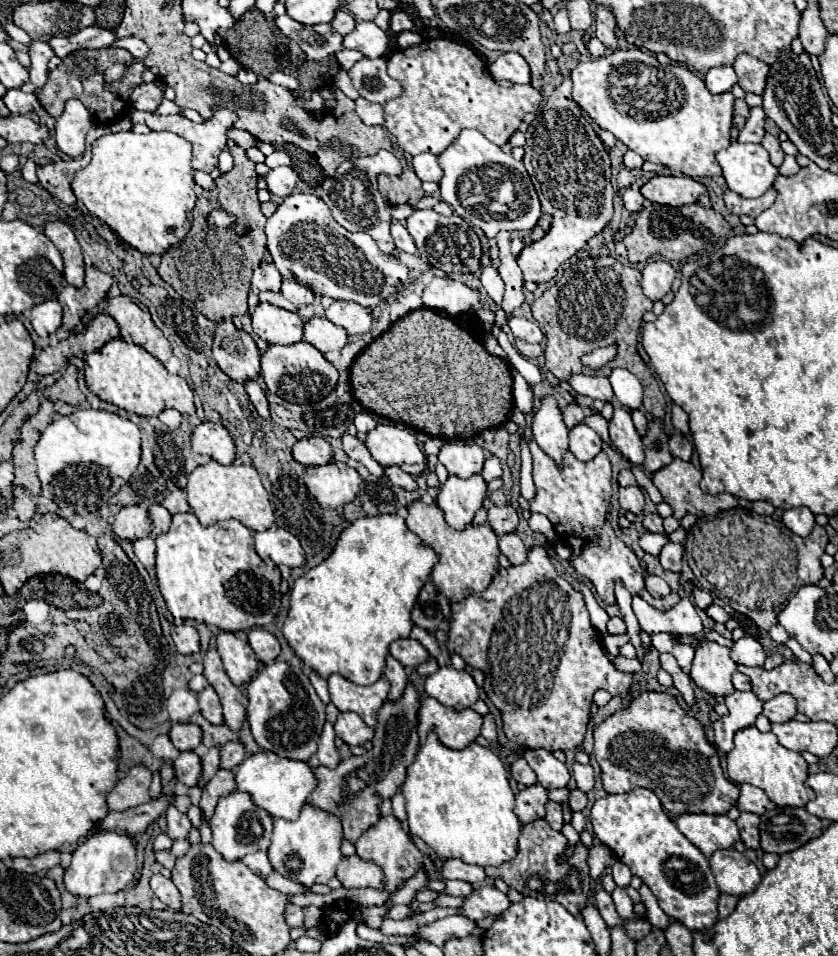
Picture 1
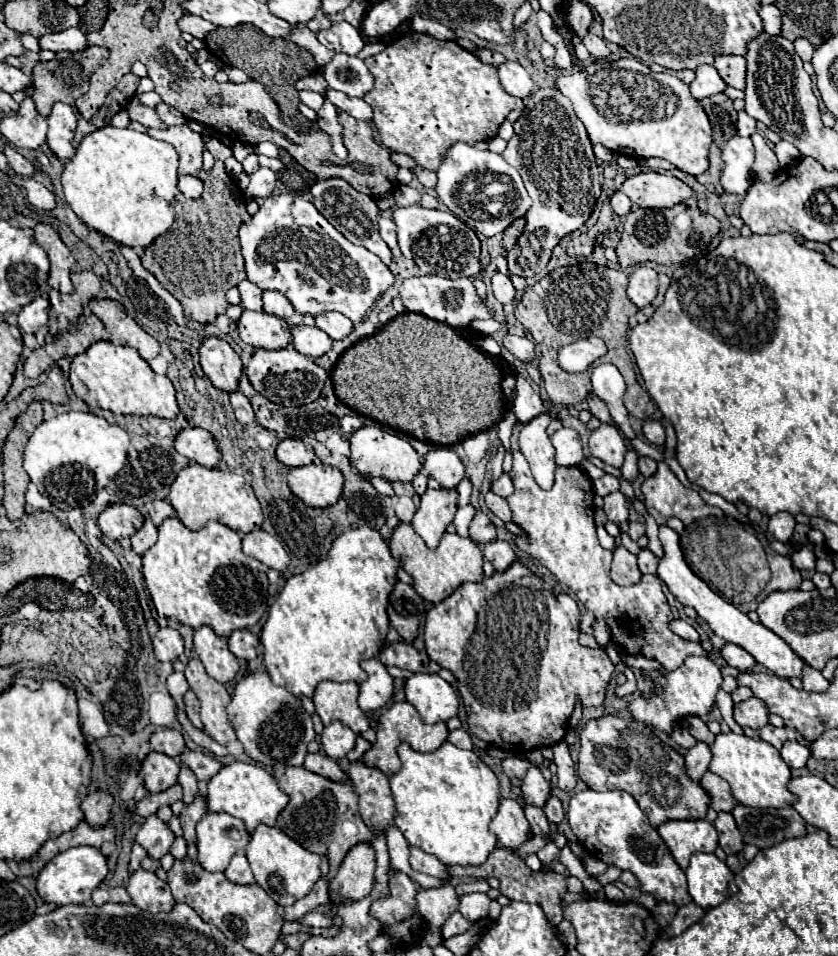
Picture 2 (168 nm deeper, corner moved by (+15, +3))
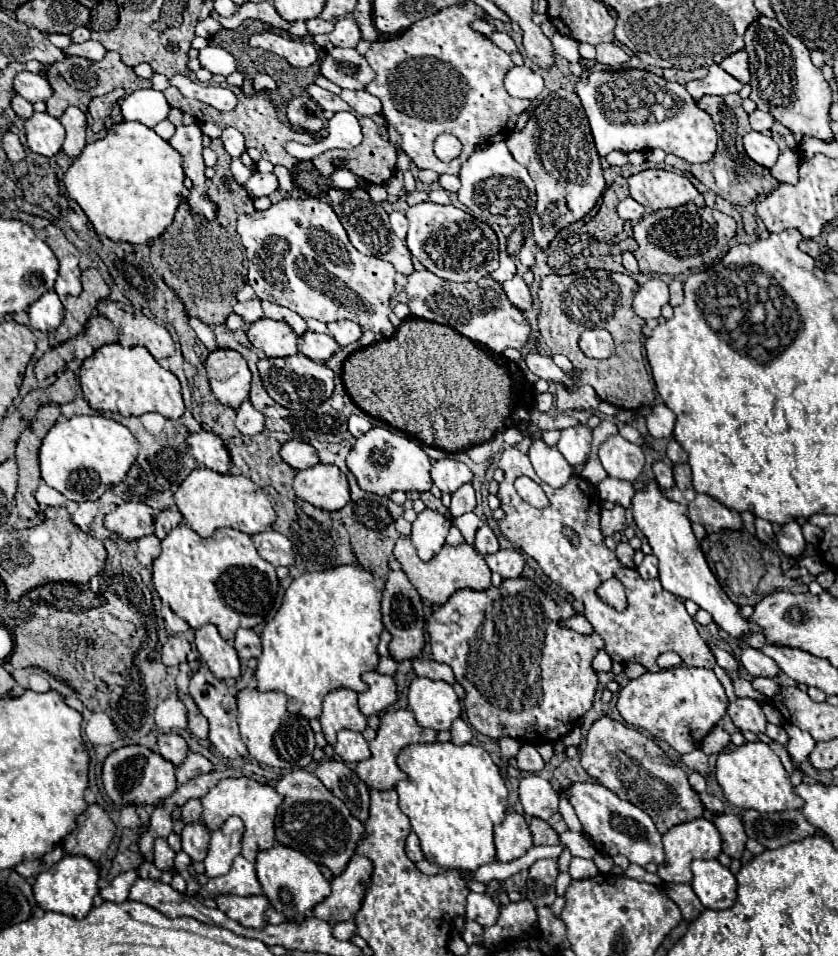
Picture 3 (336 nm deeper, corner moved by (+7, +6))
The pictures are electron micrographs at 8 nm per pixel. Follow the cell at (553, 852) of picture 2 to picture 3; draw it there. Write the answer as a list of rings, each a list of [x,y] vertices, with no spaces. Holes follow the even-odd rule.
[[[537,860],[529,868],[529,876],[523,884],[523,898],[529,900],[535,908],[551,906],[555,902],[555,880],[559,876],[555,860]]]

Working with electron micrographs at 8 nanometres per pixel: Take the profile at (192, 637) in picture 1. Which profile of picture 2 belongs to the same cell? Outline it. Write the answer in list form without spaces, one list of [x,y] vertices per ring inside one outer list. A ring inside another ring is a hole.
[[[165,627],[157,631],[153,639],[153,647],[155,647],[155,657],[159,661],[173,661],[183,655],[183,637],[177,629]]]

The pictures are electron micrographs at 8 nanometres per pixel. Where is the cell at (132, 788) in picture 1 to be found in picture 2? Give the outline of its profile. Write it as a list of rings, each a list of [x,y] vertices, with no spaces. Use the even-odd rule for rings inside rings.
[[[97,789],[97,791],[89,793],[81,803],[81,809],[85,813],[85,821],[93,827],[105,825],[111,815],[111,805],[113,805],[113,795],[109,791]]]

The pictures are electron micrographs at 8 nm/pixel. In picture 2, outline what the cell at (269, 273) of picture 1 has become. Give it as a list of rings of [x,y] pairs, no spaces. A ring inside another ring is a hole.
[[[245,279],[245,281],[241,281],[237,285],[237,289],[241,293],[241,307],[243,309],[253,309],[253,311],[261,311],[263,309],[263,301],[261,301],[263,291],[257,285],[253,285],[251,281]]]

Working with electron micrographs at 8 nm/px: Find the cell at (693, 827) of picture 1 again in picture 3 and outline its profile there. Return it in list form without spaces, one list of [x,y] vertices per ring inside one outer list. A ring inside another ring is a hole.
[[[697,818],[691,822],[677,824],[667,834],[663,834],[663,848],[665,848],[665,862],[659,864],[659,870],[657,870],[661,880],[673,882],[673,884],[691,884],[691,878],[693,878],[691,862],[697,858],[699,860],[717,858],[721,852],[721,836],[713,822],[705,818]]]

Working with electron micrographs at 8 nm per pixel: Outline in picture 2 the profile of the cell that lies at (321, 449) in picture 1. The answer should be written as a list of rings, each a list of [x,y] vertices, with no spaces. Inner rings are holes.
[[[283,439],[277,445],[277,459],[287,467],[303,467],[313,463],[315,451],[301,439]]]

